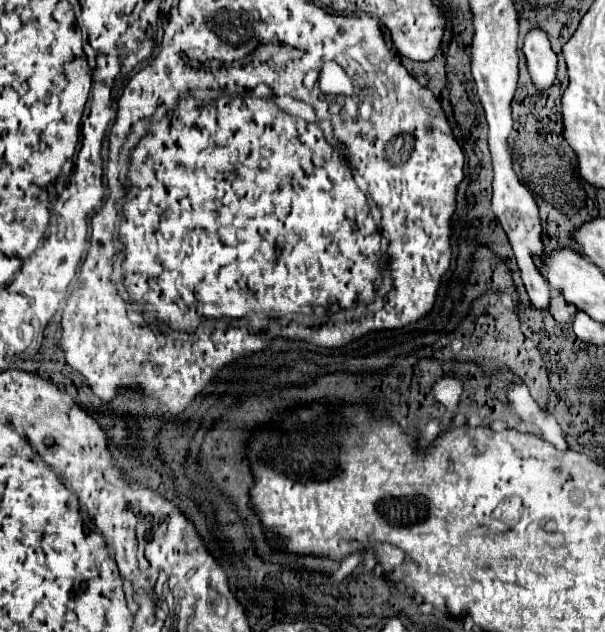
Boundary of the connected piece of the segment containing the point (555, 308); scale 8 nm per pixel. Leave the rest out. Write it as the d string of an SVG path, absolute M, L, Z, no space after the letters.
M553 290L551 292L551 302L549 302L549 312L551 316L559 322L559 324L567 324L573 320L573 314L577 312L577 308L569 302L565 302L565 298L561 296L561 292Z

